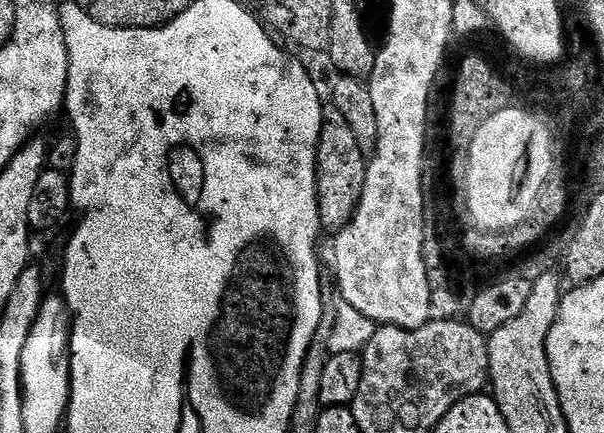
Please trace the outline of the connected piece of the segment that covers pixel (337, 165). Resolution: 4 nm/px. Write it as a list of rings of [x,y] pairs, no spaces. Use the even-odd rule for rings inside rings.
[[[333,105],[323,106],[322,132],[318,142],[318,212],[323,228],[337,233],[354,220],[366,180],[367,156],[363,155],[348,121]]]

